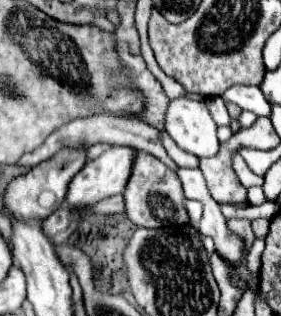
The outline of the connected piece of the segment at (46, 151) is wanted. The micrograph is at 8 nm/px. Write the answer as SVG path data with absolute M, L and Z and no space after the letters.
M86 117L86 119L74 119L70 123L66 123L62 129L56 129L46 141L44 145L40 145L38 149L34 149L32 153L24 155L20 159L20 165L38 165L42 161L52 159L60 149L82 149L82 147L92 147L96 143L108 143L108 145L128 145L134 149L144 149L148 153L154 153L154 157L158 157L162 163L166 163L172 171L178 169L178 165L168 157L162 139L160 139L160 131L156 127L150 127L146 123L142 123L140 119L126 119L126 117Z

